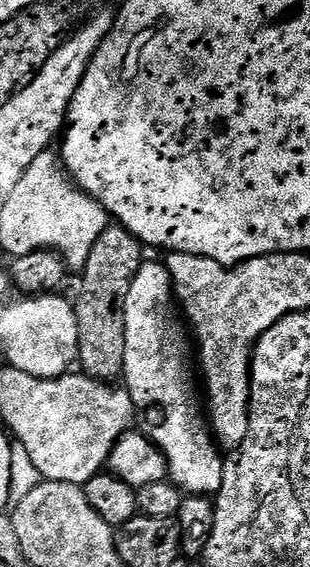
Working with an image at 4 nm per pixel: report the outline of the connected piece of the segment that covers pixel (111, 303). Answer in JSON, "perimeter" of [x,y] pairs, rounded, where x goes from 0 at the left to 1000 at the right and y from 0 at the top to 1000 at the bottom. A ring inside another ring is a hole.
{"perimeter":[[[348,395],[326,423],[300,430],[287,459],[261,478],[255,520],[235,526],[255,587],[252,644],[265,658],[326,674],[368,675],[403,642],[403,522],[429,503],[429,487],[461,469],[468,436],[400,399]]]}

